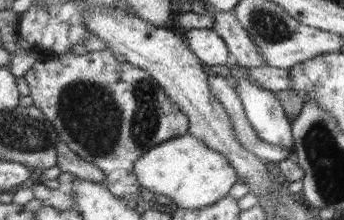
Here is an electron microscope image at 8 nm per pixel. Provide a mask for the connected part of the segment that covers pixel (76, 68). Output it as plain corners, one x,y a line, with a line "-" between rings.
102,50
102,51
89,51
85,55
77,55
76,53
68,52
65,54
60,54
58,58
52,56
44,56
40,61
37,61
32,65
30,69
23,76
29,85
29,95
34,100
34,106
46,116
46,119
53,123
55,126
56,133
59,135
59,139
64,142
68,147
79,155
84,161
95,165
101,172
105,175
105,182
107,188
113,193
116,194
120,199
130,201
135,201
137,204
143,200
142,194
140,193
140,182
137,180
136,174
133,170
134,162
141,156
144,155
152,147
156,147
159,143
168,141
172,138
177,138
183,135
188,134
189,130
189,121
188,116
184,115
180,111
180,107
176,106
172,99
169,98
169,95
165,92
163,87
160,87
160,84
150,77
146,71
132,65
131,63
118,62
114,58
111,50

